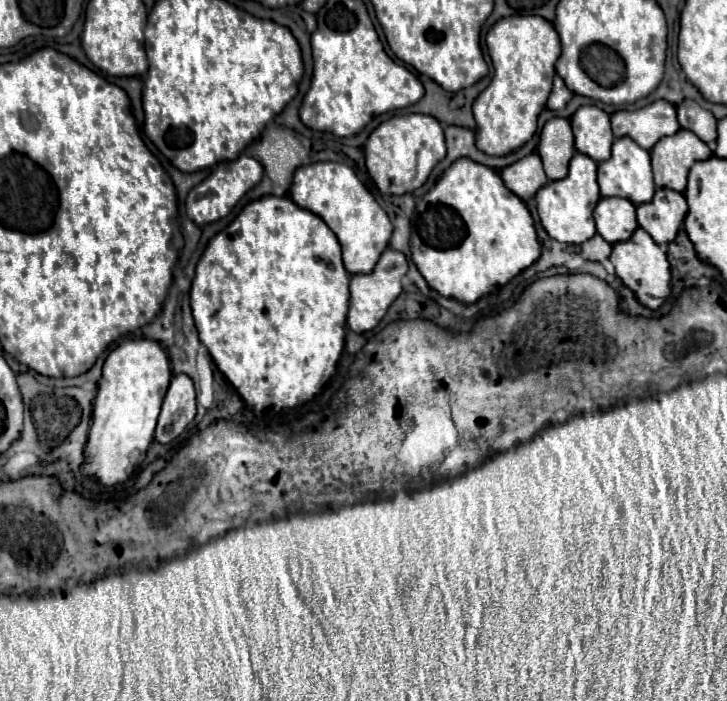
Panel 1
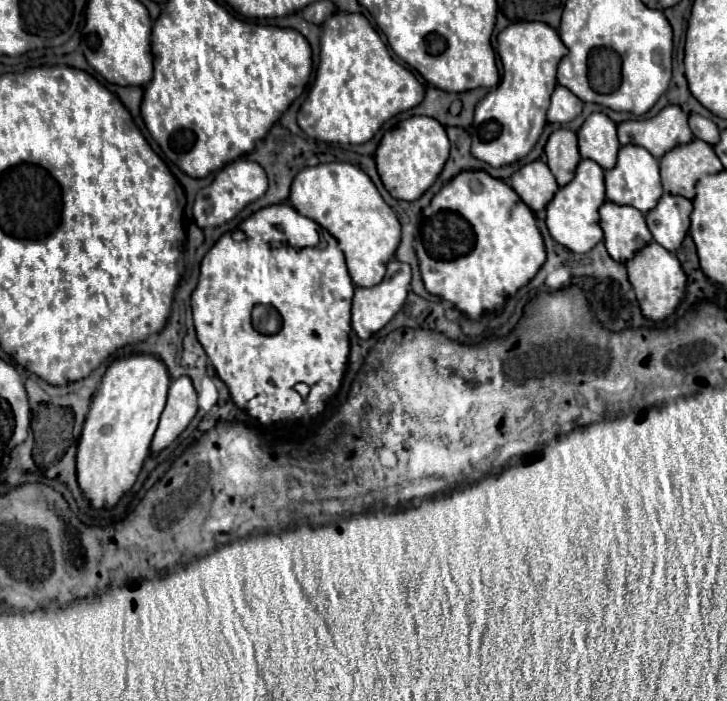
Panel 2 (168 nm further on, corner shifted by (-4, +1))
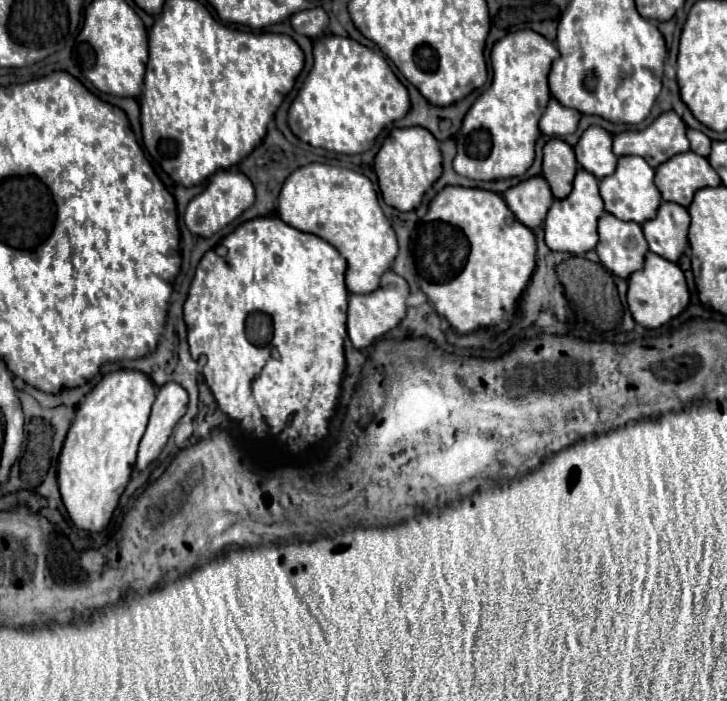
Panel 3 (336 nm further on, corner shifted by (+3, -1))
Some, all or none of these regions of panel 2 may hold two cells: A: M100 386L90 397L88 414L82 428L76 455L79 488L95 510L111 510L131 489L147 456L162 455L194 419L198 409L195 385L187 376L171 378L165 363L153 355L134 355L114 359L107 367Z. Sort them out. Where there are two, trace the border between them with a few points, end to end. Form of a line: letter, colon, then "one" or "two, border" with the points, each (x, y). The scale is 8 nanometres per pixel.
A: two, border (171, 378), (166, 393), (166, 402), (150, 443), (151, 453)

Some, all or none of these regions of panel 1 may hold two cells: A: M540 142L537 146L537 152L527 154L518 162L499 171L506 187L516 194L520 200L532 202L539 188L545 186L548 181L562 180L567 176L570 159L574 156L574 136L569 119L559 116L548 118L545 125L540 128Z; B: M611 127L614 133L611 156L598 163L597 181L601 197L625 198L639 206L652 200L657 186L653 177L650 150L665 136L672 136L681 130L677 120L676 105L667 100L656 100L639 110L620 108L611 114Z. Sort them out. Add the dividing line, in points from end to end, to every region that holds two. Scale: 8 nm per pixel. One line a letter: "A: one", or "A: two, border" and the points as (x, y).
A: two, border (537, 152), (542, 166), (548, 180)
B: two, border (615, 138), (626, 135), (649, 151)

